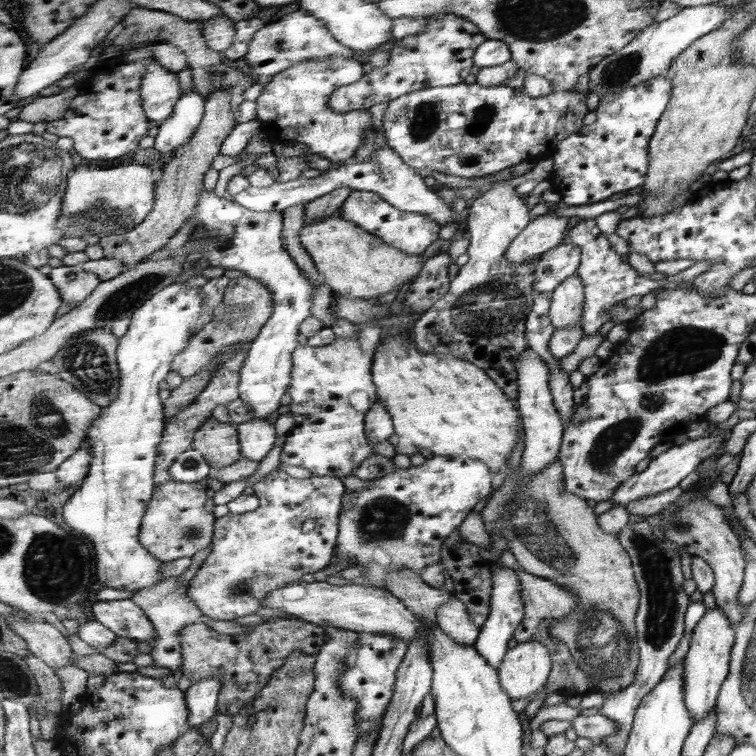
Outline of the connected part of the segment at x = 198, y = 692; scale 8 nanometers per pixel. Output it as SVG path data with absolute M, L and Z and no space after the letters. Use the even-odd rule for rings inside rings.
M208 677L196 681L187 689L189 728L197 728L219 714L217 702L221 688L222 683L218 677Z

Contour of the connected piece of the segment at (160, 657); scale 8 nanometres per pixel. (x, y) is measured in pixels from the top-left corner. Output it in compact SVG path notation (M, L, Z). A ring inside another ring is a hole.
M169 577L166 580L162 580L160 584L156 584L156 586L142 588L141 591L133 592L133 598L131 600L136 602L144 610L145 616L153 622L154 629L157 632L157 640L150 643L153 647L152 652L150 652L153 659L153 667L169 668L171 670L169 679L179 674L180 668L184 665L181 632L186 627L203 623L212 627L212 629L216 629L218 633L228 636L236 636L238 633L244 633L244 630L249 628L248 626L240 626L234 620L218 621L206 616L194 604L192 598L189 597L189 588L182 586L178 577Z

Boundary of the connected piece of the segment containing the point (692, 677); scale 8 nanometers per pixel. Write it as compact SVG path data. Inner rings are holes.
M718 608L701 609L703 618L696 624L690 637L689 650L683 659L685 664L685 704L693 716L694 722L710 716L717 708L717 696L722 683L729 676L732 663L733 645L737 634L733 623Z

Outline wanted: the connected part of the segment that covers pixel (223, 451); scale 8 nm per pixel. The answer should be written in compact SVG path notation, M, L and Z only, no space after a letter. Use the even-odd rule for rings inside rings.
M213 416L202 423L193 436L192 448L201 452L217 469L229 467L242 457L240 436L235 425L216 420Z

